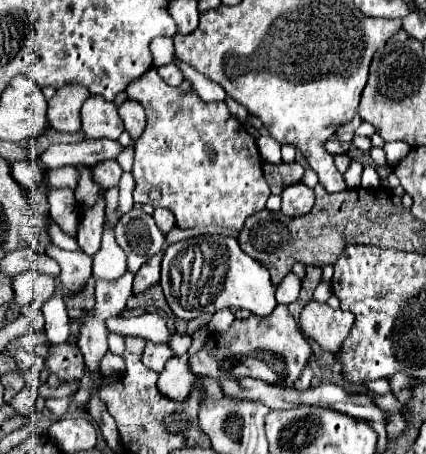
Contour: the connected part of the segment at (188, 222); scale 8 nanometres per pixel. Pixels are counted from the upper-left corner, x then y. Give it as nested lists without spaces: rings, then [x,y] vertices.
[[[151,67],[139,79],[135,79],[127,89],[127,97],[139,101],[147,113],[147,125],[143,135],[135,141],[135,203],[145,205],[149,201],[149,191],[159,189],[161,199],[157,207],[169,209],[179,229],[195,229],[195,227],[227,227],[241,231],[247,217],[265,209],[265,201],[271,195],[267,181],[263,179],[261,171],[261,157],[253,137],[245,133],[245,127],[231,117],[227,105],[221,103],[205,103],[195,93],[181,93],[177,87],[169,87],[161,81],[157,71]]]

